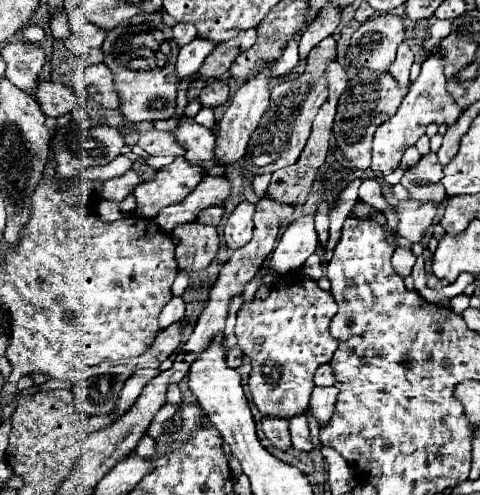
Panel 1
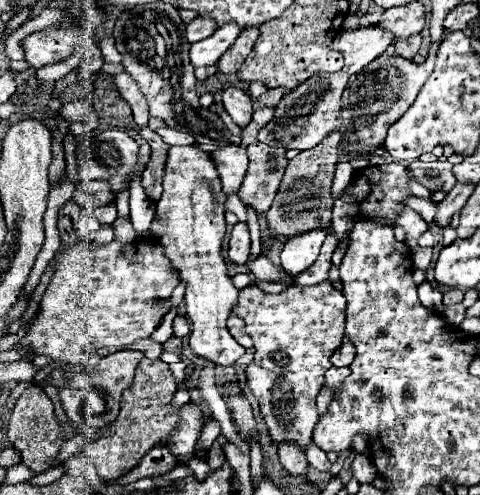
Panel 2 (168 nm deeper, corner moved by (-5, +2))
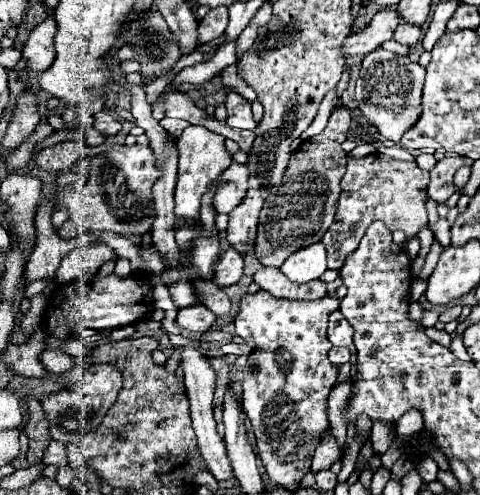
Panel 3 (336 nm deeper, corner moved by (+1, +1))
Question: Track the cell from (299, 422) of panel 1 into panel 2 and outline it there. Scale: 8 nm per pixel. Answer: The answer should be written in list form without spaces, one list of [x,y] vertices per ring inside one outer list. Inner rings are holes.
[[[309,444],[305,454],[307,454],[307,460],[309,460],[309,464],[313,468],[317,468],[321,472],[329,472],[331,470],[331,462],[327,460],[327,454],[321,448],[315,448],[315,444]]]

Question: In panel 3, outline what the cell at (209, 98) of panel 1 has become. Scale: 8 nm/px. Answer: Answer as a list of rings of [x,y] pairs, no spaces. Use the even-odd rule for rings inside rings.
[[[229,91],[227,99],[225,99],[225,107],[227,107],[227,125],[229,127],[237,127],[237,129],[255,129],[257,121],[253,119],[251,113],[251,103],[245,101],[239,93]]]

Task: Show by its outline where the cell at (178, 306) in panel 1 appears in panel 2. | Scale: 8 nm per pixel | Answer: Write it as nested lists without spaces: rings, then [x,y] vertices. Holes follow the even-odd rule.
[[[175,316],[175,320],[173,320],[173,334],[179,336],[179,338],[185,338],[189,332],[191,332],[189,320],[185,316]]]

